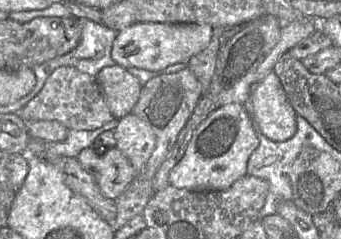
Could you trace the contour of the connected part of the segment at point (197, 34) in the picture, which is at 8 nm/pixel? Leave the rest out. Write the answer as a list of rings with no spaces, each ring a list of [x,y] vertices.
[[[137,22],[117,33],[112,44],[113,61],[124,68],[136,67],[149,71],[161,71],[170,65],[187,62],[203,51],[212,38],[213,27],[207,24],[174,24]]]

